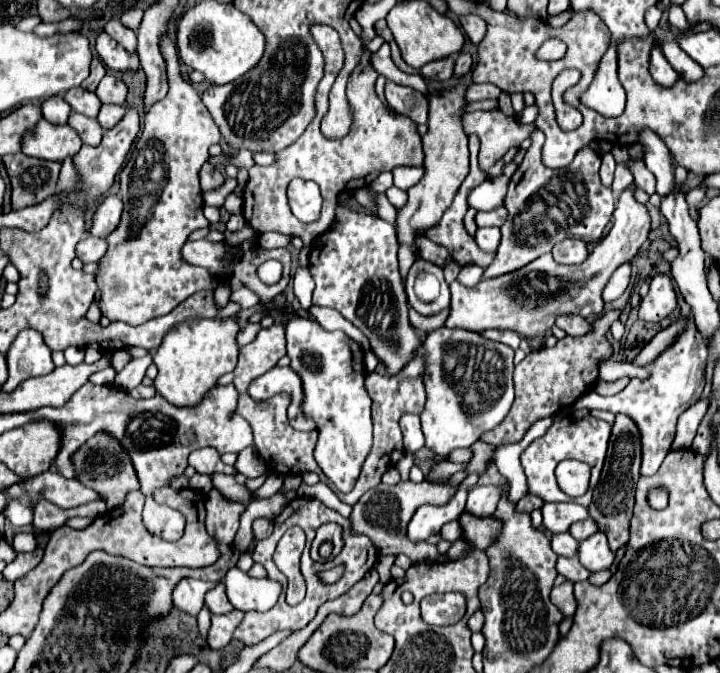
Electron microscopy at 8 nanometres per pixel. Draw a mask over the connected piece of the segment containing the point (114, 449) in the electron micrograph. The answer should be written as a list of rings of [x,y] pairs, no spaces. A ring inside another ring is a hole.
[[[97,432],[93,438],[89,438],[73,454],[73,466],[75,466],[75,480],[81,482],[123,478],[121,474],[133,474],[135,482],[139,484],[129,454],[123,450],[119,440],[109,436],[107,432]],[[123,458],[125,468],[121,466]]]

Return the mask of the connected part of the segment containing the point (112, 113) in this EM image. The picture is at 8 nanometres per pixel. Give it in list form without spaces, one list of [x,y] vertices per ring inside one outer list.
[[[103,104],[101,110],[99,110],[99,114],[97,114],[97,122],[101,124],[103,130],[109,130],[109,128],[113,128],[121,120],[123,114],[125,114],[125,106]]]

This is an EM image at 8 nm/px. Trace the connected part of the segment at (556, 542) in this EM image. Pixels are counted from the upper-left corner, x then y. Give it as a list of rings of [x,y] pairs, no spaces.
[[[569,532],[551,536],[551,548],[557,556],[567,556],[567,558],[577,556],[577,546],[579,546],[579,542]]]

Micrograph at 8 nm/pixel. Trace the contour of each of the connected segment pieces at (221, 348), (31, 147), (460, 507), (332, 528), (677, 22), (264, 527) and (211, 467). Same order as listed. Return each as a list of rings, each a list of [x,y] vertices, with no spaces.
[[[235,316],[227,318],[199,318],[181,322],[163,336],[161,346],[153,352],[153,362],[159,368],[155,378],[155,390],[173,406],[193,406],[209,388],[215,386],[217,378],[233,372],[237,366],[237,334],[239,322]]]
[[[41,120],[21,138],[21,152],[25,156],[43,158],[43,160],[57,160],[63,162],[67,156],[73,156],[81,148],[81,138],[73,128],[67,124],[51,124]]]
[[[469,474],[469,478],[461,484],[459,492],[449,500],[449,504],[443,506],[433,506],[433,504],[425,504],[419,506],[417,512],[413,514],[411,522],[409,522],[409,538],[419,542],[419,540],[427,540],[431,534],[439,534],[441,526],[453,520],[459,520],[463,510],[465,510],[465,500],[467,500],[467,488],[477,484],[477,474]]]
[[[323,524],[323,526],[319,528],[319,532],[317,532],[317,536],[315,536],[310,549],[311,558],[317,560],[317,562],[327,562],[327,560],[323,560],[323,558],[319,556],[319,546],[321,546],[323,542],[331,542],[331,544],[333,544],[333,552],[331,552],[331,556],[327,558],[327,560],[333,560],[333,558],[341,552],[341,548],[343,548],[341,528],[339,528],[337,524]]]
[[[671,6],[671,8],[667,10],[667,14],[669,14],[669,22],[671,22],[673,26],[677,26],[677,28],[689,28],[689,22],[687,22],[681,6]]]
[[[257,518],[253,522],[253,532],[255,532],[255,540],[263,540],[265,536],[269,536],[273,532],[273,520],[271,518]]]
[[[215,448],[193,450],[191,456],[189,456],[189,464],[191,464],[199,474],[213,474],[213,472],[235,474],[235,468],[223,464],[223,460],[221,460],[221,456],[215,452]]]

